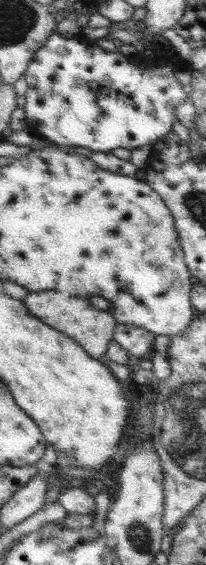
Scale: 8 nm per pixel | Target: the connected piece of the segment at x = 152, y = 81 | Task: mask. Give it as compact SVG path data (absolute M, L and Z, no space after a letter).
M55 30L54 34L47 39L45 46L40 48L34 56L34 59L29 63L24 79L27 81L28 89L26 91L26 104L24 110L26 111L27 120L29 122L29 132L38 138L47 139L50 144L66 147L85 147L91 151L97 152L109 152L115 150L115 148L126 148L133 150L134 148L141 148L145 145L151 145L156 147L161 140L164 139L167 134L173 132L173 124L175 124L175 112L177 112L177 106L183 104L183 102L190 100L190 96L183 90L181 82L175 78L175 70L177 66L175 64L159 64L159 66L149 66L147 72L139 70L139 66L135 64L133 58L127 58L127 55L122 54L119 50L115 52L107 52L100 46L97 46L97 41L93 42L87 38L63 38L61 34Z

